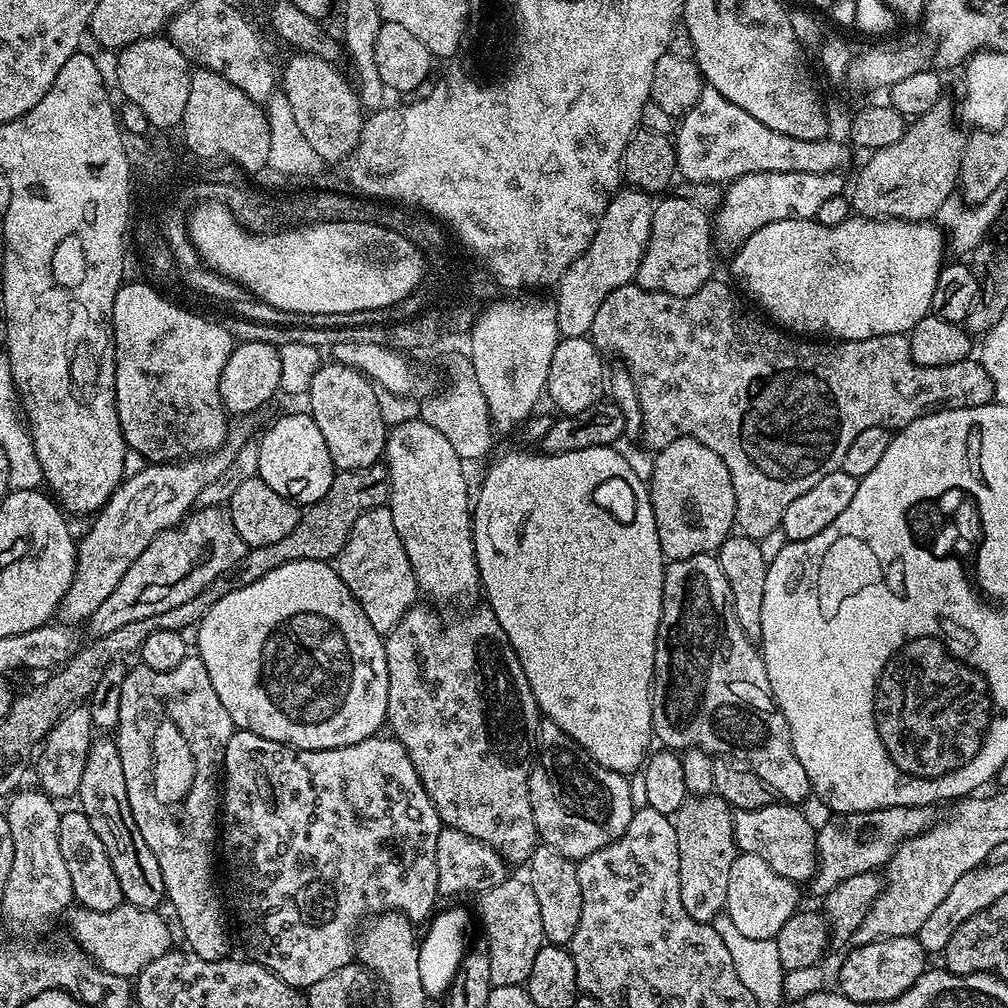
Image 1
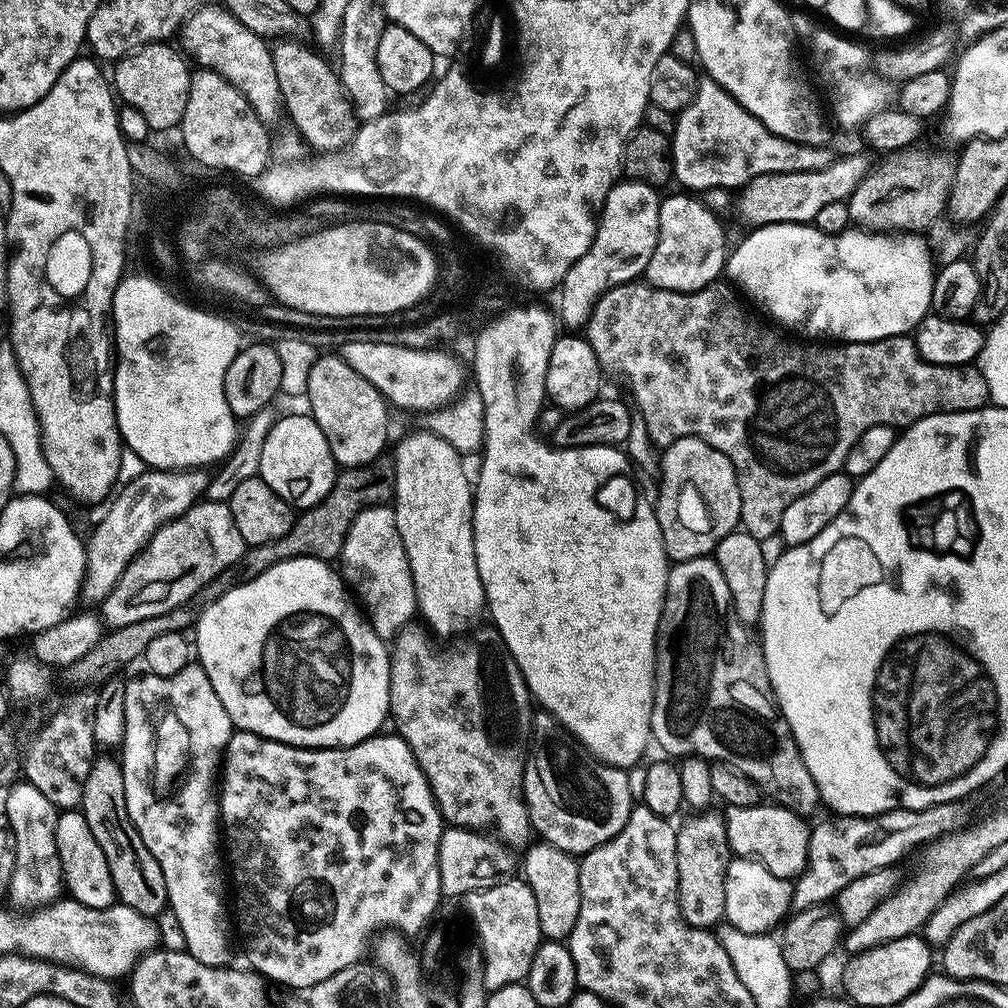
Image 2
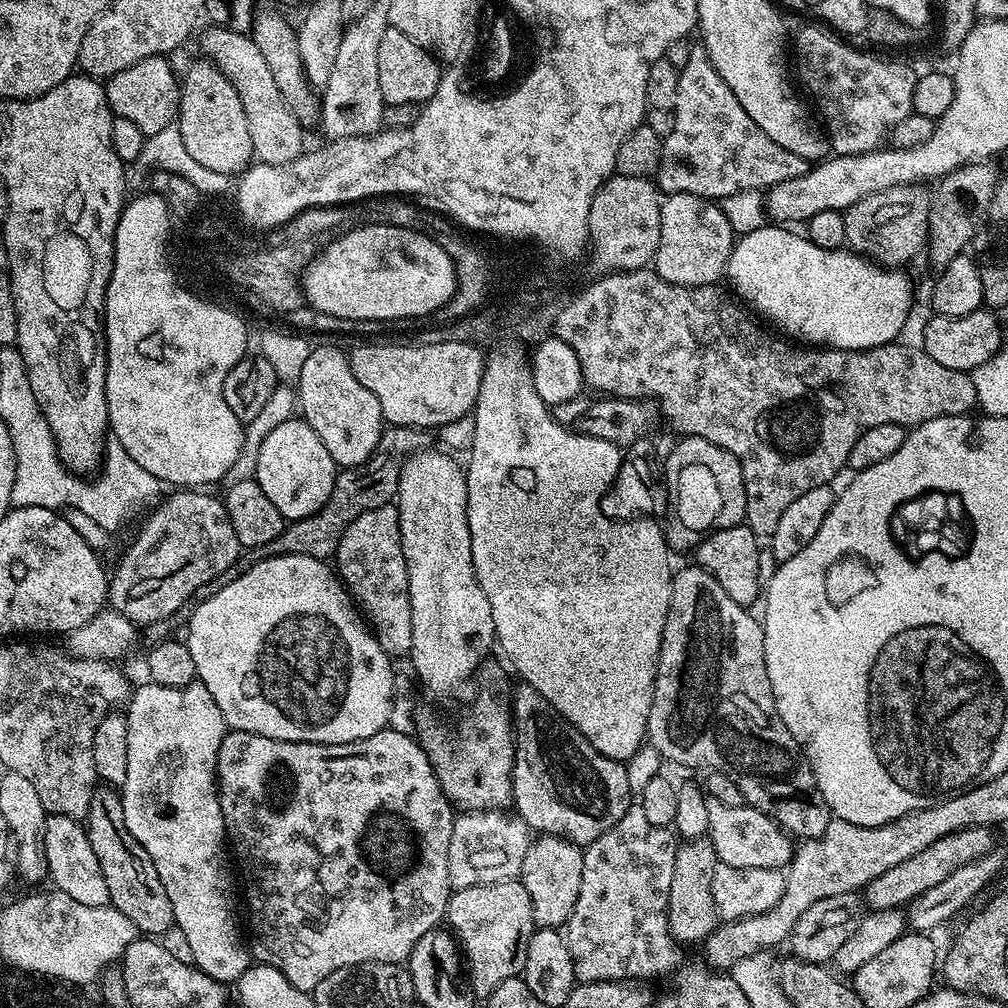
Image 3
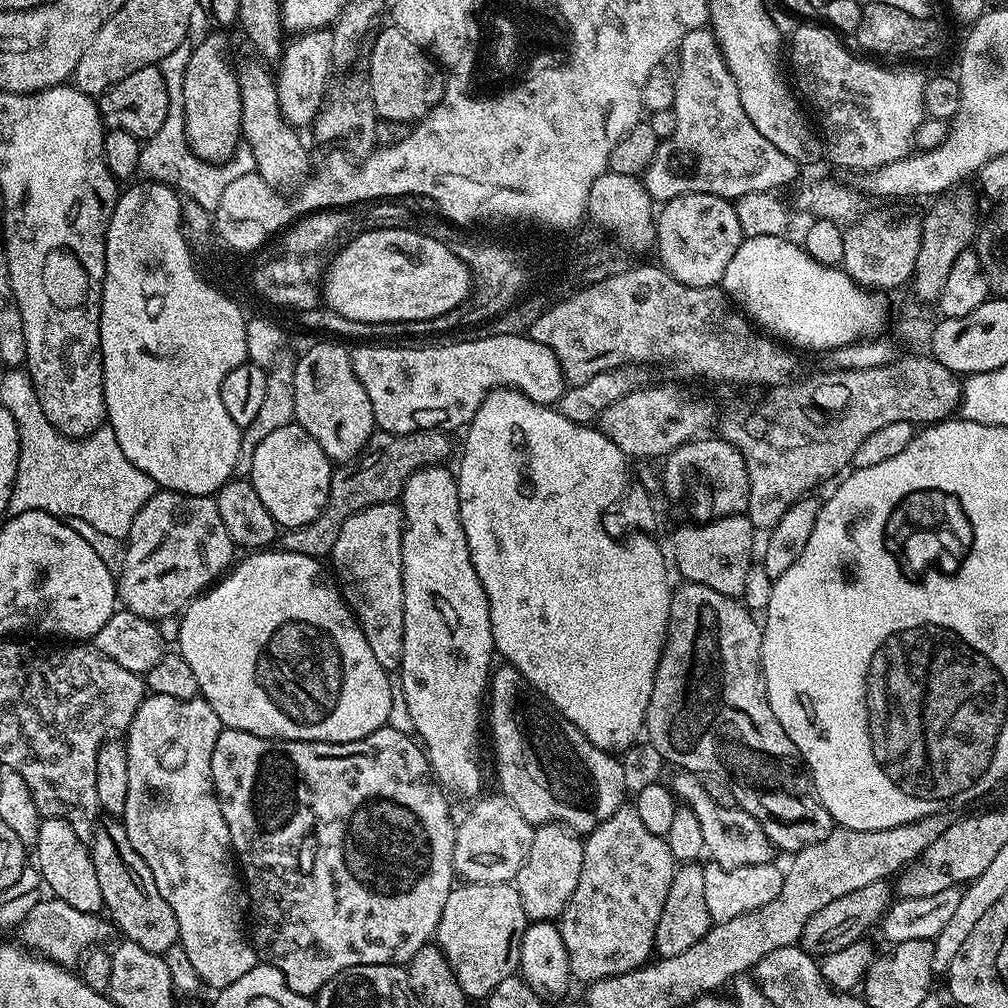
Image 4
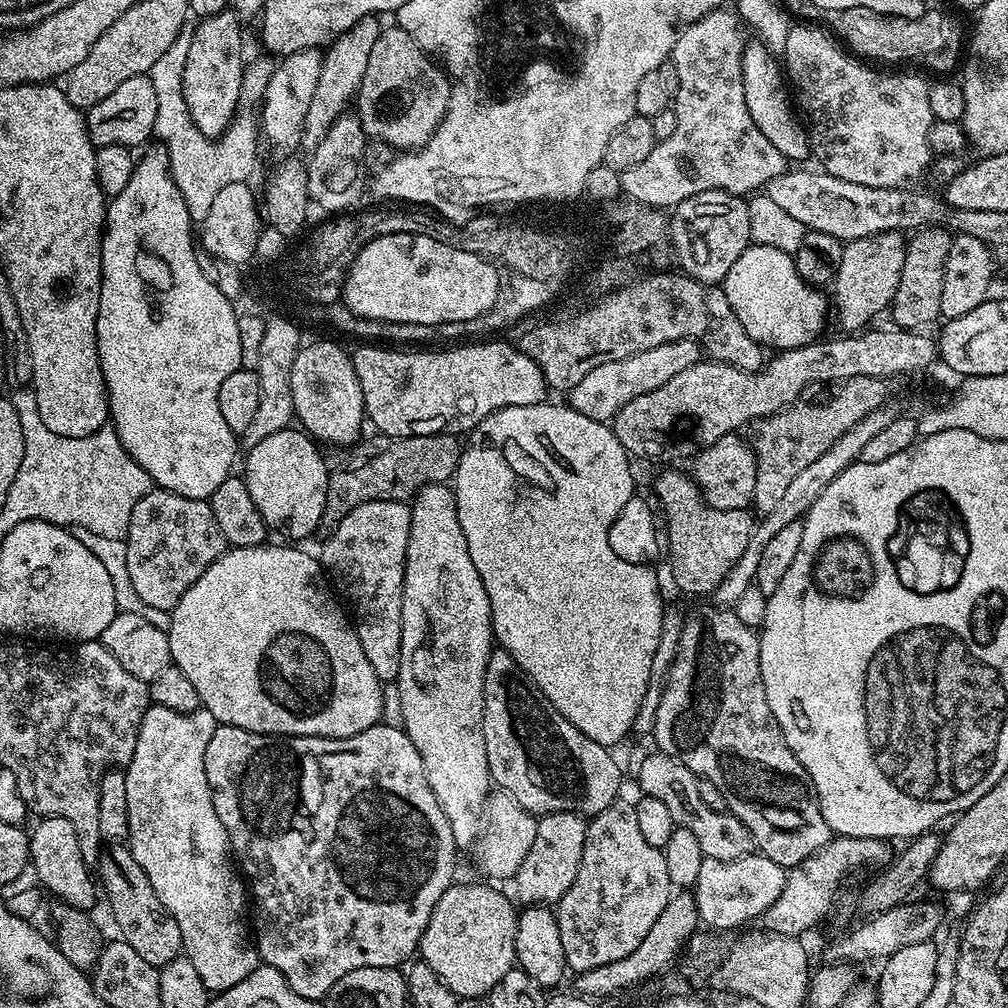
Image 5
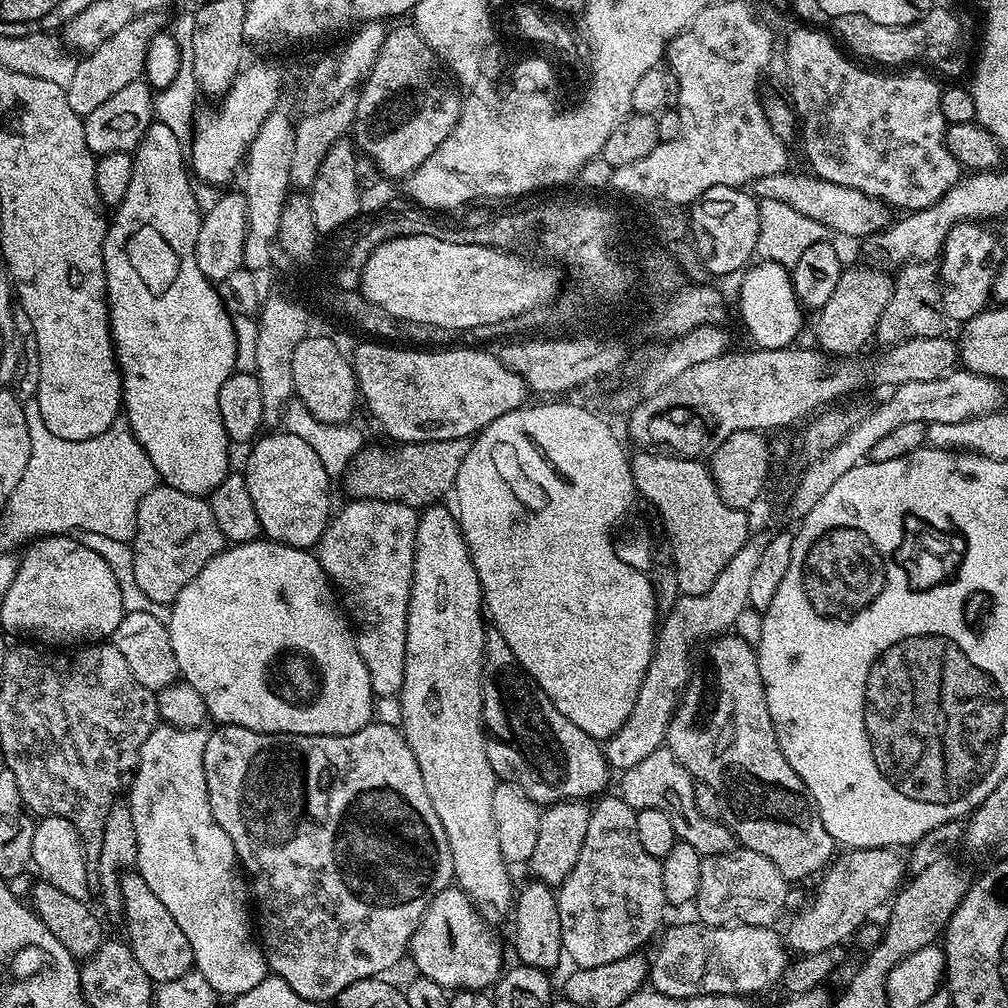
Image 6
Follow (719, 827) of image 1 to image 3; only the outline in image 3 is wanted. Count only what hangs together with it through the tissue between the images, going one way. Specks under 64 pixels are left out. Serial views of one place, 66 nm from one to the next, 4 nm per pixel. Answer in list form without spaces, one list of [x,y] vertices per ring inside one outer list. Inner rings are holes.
[[[707,838],[681,843],[674,858],[674,879],[668,895],[668,928],[681,945],[699,945],[718,926],[712,879],[718,861],[712,841]]]

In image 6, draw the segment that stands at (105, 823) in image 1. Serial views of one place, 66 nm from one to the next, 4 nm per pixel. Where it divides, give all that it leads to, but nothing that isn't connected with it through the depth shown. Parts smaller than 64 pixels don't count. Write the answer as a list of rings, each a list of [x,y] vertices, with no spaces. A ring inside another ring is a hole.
[[[135,870],[125,871],[120,877],[122,886],[122,906],[124,915],[122,923],[128,931],[126,943],[131,948],[134,958],[138,958],[138,966],[146,970],[153,985],[159,986],[170,982],[174,978],[180,978],[182,974],[193,971],[192,947],[186,942],[186,934],[178,930],[178,922],[170,915],[170,910],[158,902],[158,894],[146,886],[146,882],[140,873]]]

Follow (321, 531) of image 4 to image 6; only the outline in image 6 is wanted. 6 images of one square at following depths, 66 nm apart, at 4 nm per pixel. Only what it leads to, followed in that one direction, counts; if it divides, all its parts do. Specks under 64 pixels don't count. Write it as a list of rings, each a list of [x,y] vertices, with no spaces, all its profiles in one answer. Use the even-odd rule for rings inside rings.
[[[427,440],[392,446],[396,448],[361,448],[352,465],[344,471],[342,483],[354,500],[393,500],[417,510],[439,504],[456,487],[458,470],[466,454],[470,454],[472,440]]]

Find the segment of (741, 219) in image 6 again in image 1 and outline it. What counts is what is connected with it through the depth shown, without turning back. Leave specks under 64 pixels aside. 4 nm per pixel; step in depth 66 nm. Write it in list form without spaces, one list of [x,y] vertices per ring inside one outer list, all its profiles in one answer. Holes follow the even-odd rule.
[[[669,195],[669,200],[664,200],[655,205],[655,212],[653,214],[653,224],[652,229],[650,230],[650,236],[648,244],[645,246],[644,257],[641,259],[640,268],[637,270],[634,277],[635,283],[639,284],[640,287],[644,288],[648,292],[665,292],[671,296],[689,296],[694,294],[702,285],[707,284],[710,277],[713,275],[712,272],[712,240],[714,244],[714,228],[710,223],[710,216],[707,211],[700,207],[699,204],[696,204],[693,200],[683,200],[683,198],[676,195]]]

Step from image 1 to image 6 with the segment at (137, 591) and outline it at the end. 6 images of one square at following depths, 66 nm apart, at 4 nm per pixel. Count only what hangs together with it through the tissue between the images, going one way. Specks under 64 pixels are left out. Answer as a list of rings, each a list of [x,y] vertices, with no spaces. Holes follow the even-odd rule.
[[[157,486],[142,498],[137,508],[136,534],[130,545],[133,550],[134,576],[138,586],[155,602],[172,605],[180,591],[190,582],[194,582],[194,578],[198,578],[202,566],[206,566],[210,558],[224,551],[226,541],[222,530],[218,530],[218,522],[214,522],[214,510],[204,496],[191,496],[174,488]]]

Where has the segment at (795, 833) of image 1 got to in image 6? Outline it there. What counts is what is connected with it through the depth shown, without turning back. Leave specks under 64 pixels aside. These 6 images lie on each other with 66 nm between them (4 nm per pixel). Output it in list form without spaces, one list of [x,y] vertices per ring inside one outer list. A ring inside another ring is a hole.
[[[666,746],[654,750],[654,754],[642,758],[638,766],[630,766],[623,769],[618,794],[628,805],[637,810],[662,810],[666,818],[670,818],[670,826],[674,826],[674,834],[677,841],[682,844],[694,846],[694,850],[700,852],[701,857],[714,854],[726,854],[737,847],[738,841],[732,835],[727,823],[720,820],[711,820],[698,810],[694,802],[694,786],[697,781],[674,758],[674,754]]]

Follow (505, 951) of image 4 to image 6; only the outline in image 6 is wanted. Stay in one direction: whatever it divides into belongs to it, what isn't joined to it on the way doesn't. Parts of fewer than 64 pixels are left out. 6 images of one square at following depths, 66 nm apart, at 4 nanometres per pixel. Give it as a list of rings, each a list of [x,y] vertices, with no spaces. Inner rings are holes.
[[[459,886],[443,888],[430,902],[426,914],[418,922],[418,930],[414,930],[408,943],[415,971],[446,990],[478,992],[491,989],[500,979],[505,964],[500,944],[483,918],[481,909]]]

